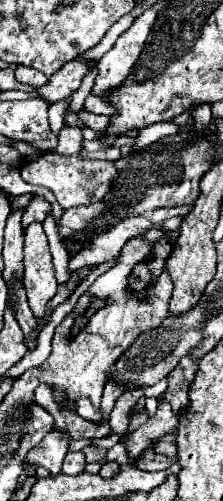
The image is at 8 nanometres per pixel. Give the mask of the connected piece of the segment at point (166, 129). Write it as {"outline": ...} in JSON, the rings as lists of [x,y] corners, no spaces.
{"outline":[[[167,121],[167,123],[153,123],[153,125],[149,125],[149,127],[145,127],[145,129],[139,131],[137,145],[133,147],[133,151],[135,151],[135,149],[143,149],[143,147],[147,147],[147,145],[159,141],[161,137],[175,135],[178,132],[179,127],[176,126],[175,123],[171,123],[171,121]]]}

